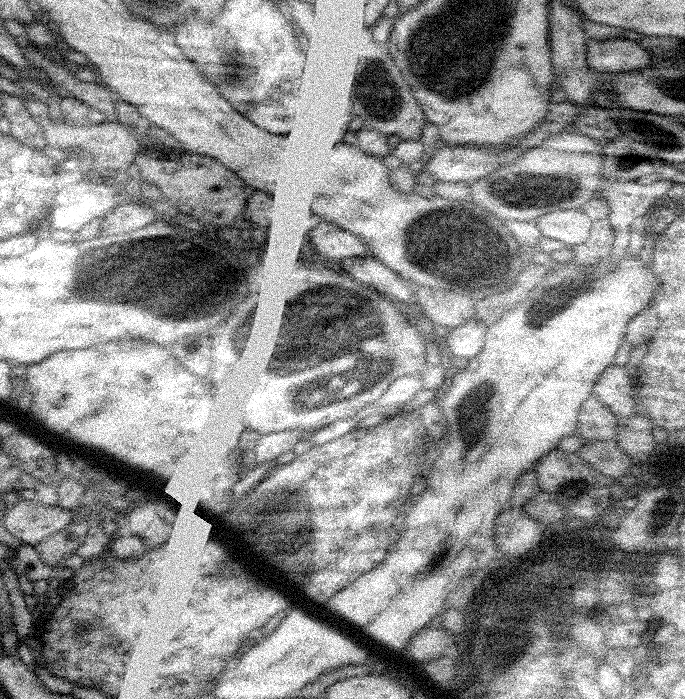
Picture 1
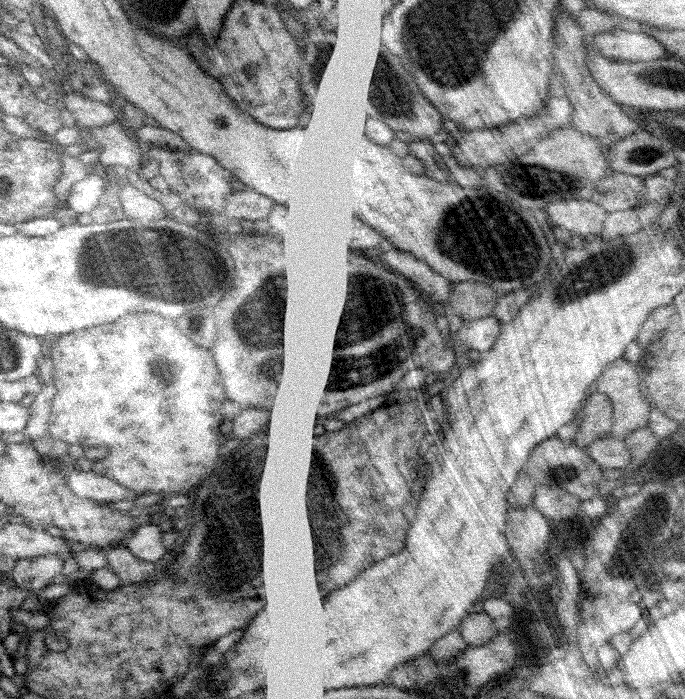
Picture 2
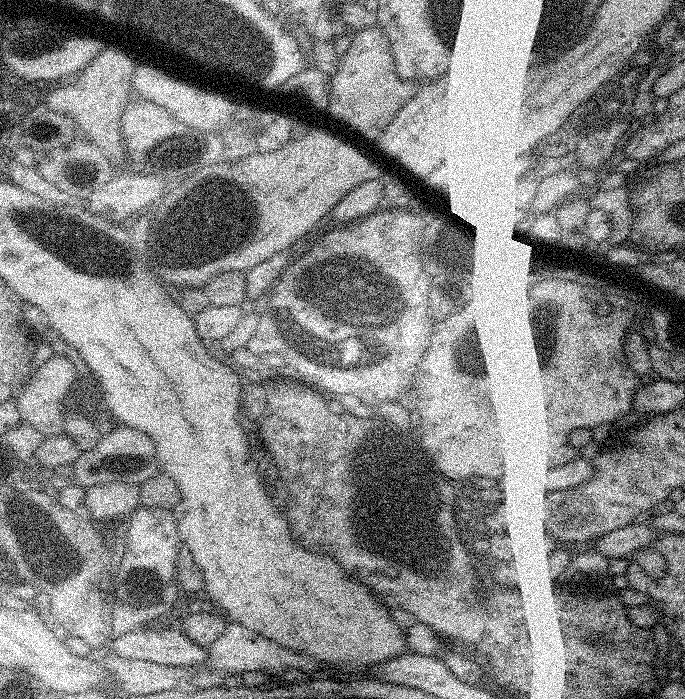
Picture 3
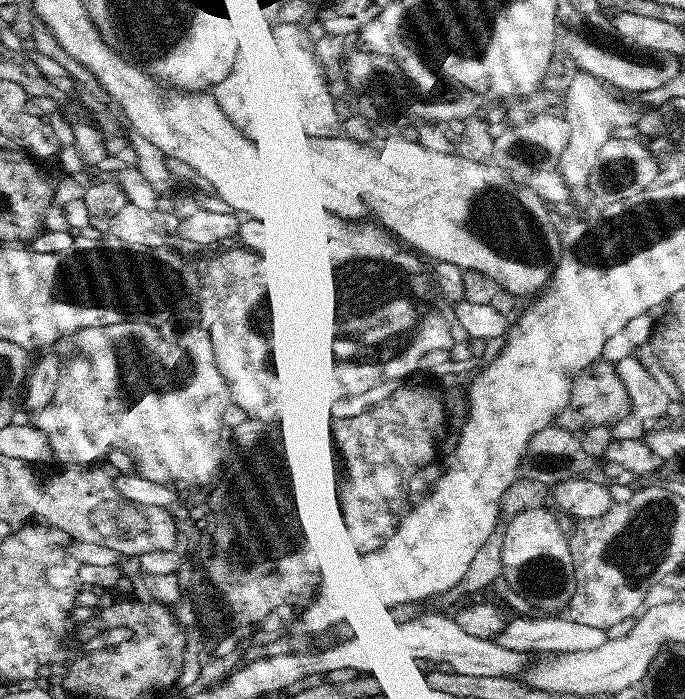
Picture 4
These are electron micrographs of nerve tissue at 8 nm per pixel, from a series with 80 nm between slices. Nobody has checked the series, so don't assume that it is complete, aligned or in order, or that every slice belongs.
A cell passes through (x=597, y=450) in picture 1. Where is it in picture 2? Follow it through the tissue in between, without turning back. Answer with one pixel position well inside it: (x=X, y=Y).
(x=609, y=453)

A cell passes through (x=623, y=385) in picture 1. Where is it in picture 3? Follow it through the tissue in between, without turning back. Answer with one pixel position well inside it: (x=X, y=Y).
(x=39, y=404)

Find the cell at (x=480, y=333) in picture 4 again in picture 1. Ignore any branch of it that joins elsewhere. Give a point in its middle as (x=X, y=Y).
(x=465, y=342)

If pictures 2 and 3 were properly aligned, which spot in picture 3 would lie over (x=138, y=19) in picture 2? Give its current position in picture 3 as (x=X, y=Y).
(x=558, y=37)

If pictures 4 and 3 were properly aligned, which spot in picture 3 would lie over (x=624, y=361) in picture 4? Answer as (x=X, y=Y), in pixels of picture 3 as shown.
(x=62, y=365)

